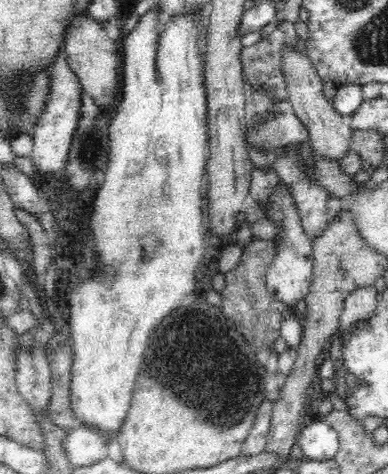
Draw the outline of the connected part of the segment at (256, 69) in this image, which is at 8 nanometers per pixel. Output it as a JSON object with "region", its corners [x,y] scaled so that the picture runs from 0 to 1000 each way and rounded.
{"region":[[[740,42],[724,49],[686,80],[652,97],[626,99],[619,124],[626,137],[631,175],[683,179],[704,196],[709,213],[742,211],[732,175],[722,105],[732,97],[760,97],[765,91],[760,55]]]}

